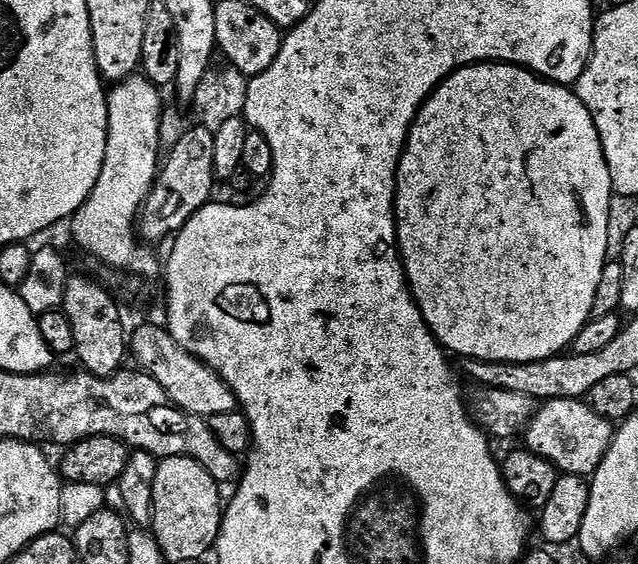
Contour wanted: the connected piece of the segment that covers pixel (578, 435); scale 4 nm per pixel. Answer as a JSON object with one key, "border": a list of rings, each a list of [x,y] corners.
{"border":[[[549,399],[537,410],[522,439],[527,450],[538,453],[566,475],[591,477],[602,465],[612,444],[614,424],[606,417],[598,417],[587,402],[578,399]]]}

